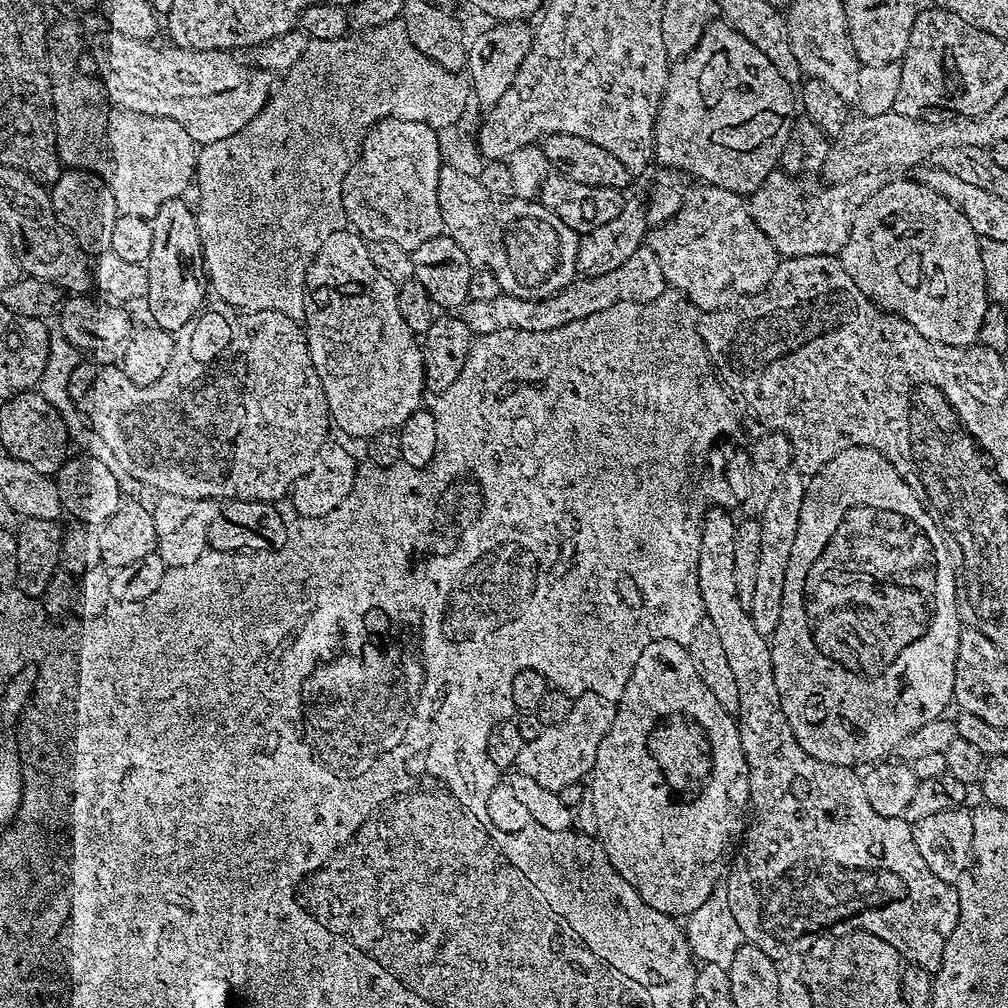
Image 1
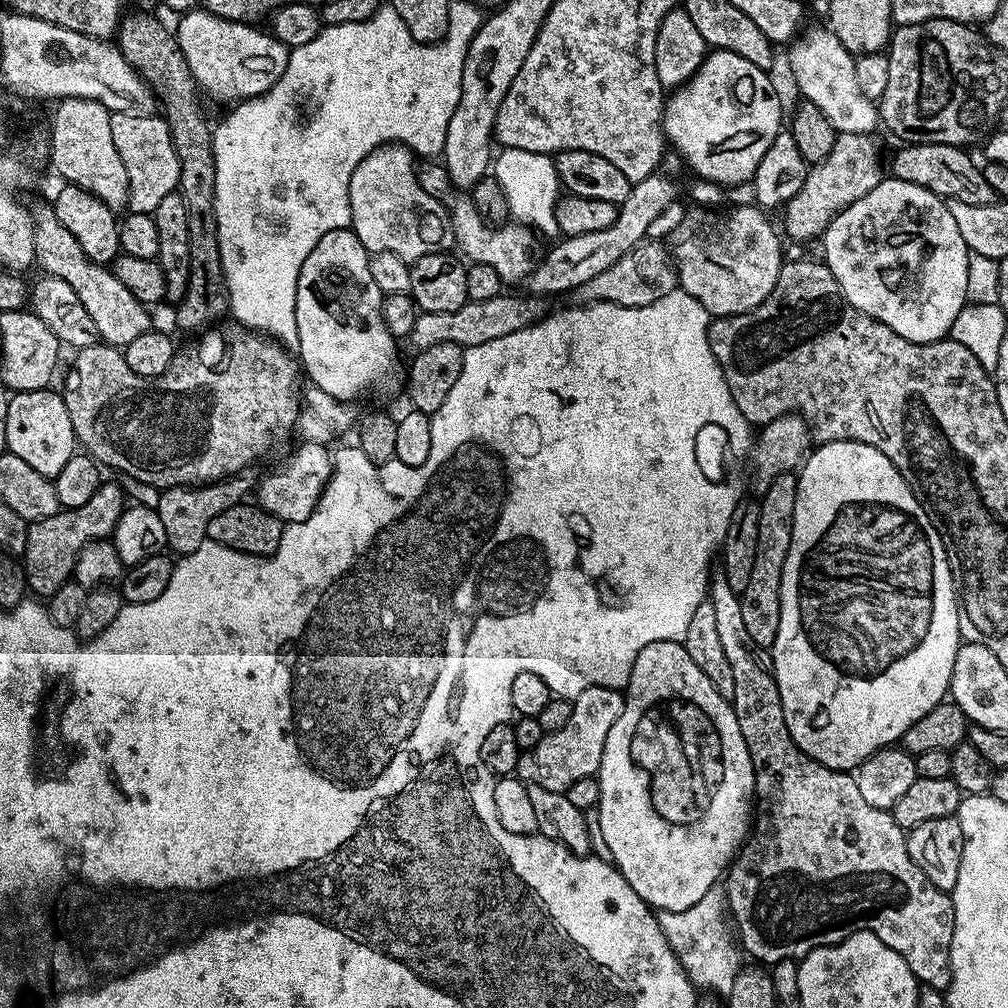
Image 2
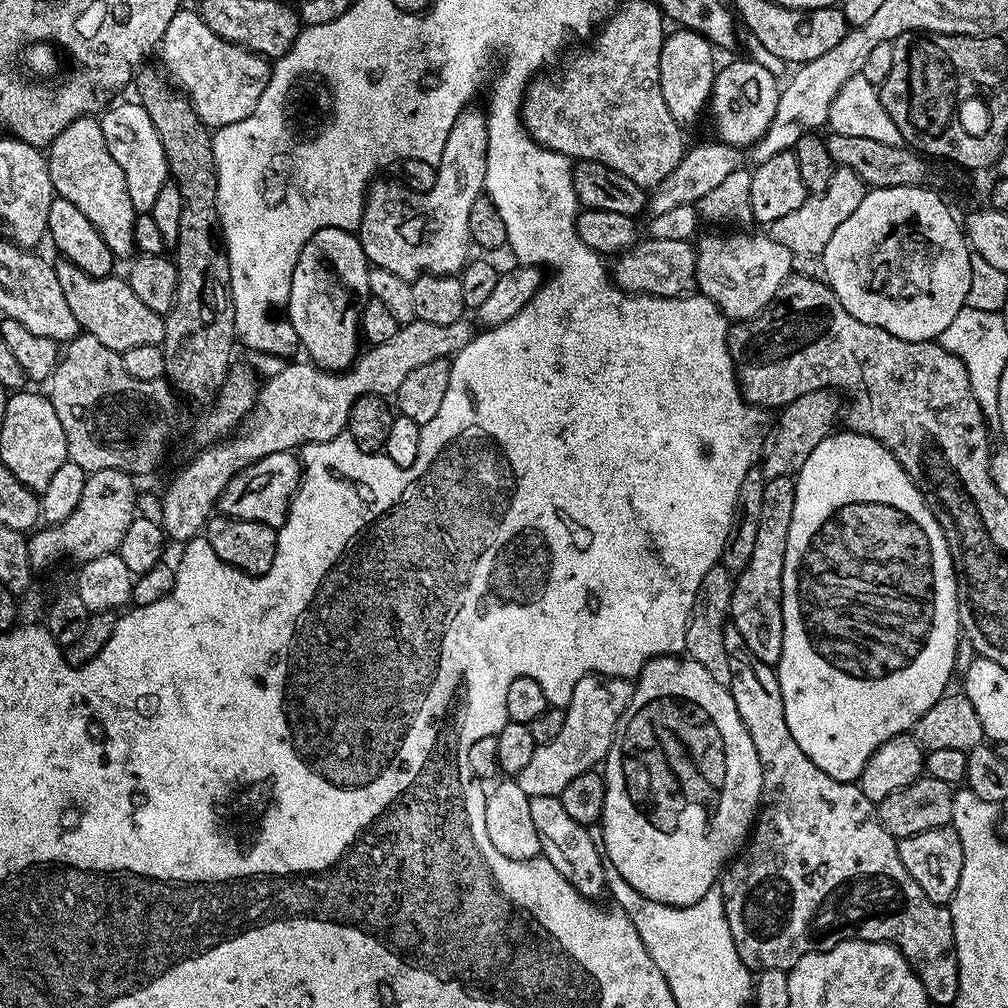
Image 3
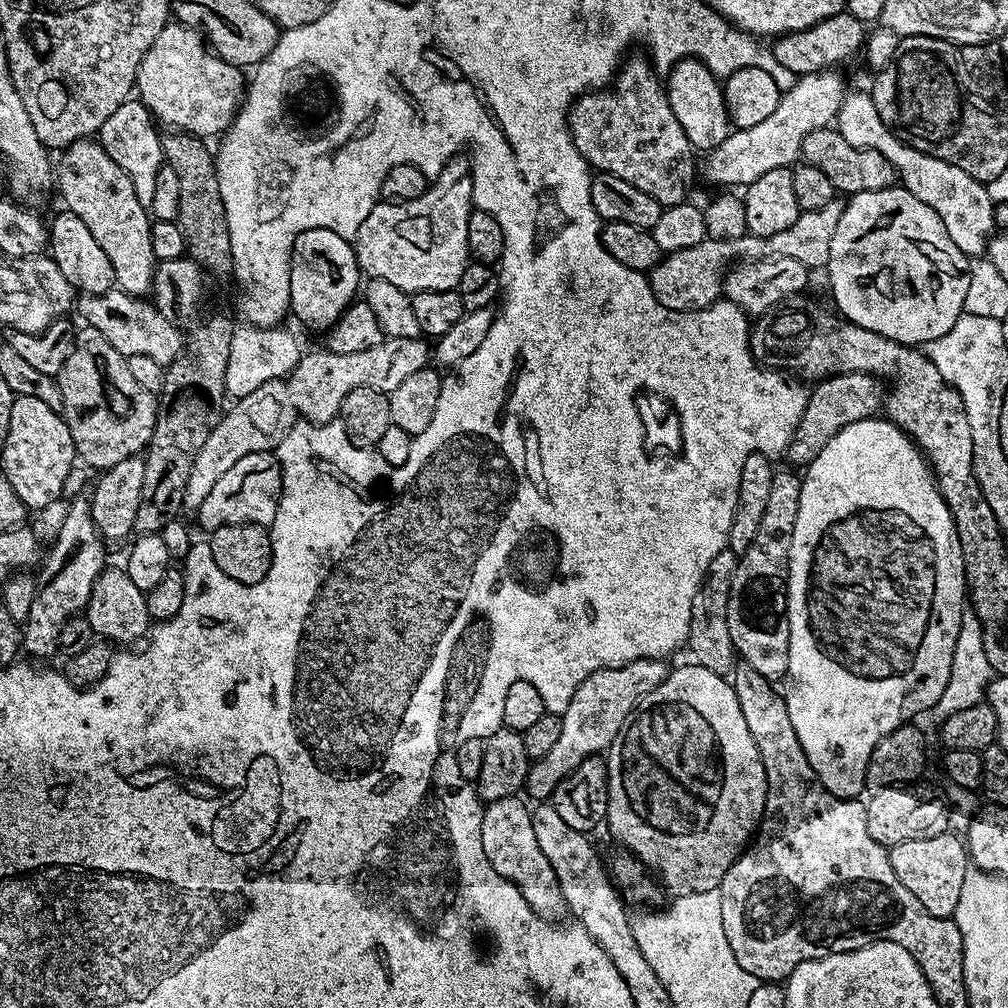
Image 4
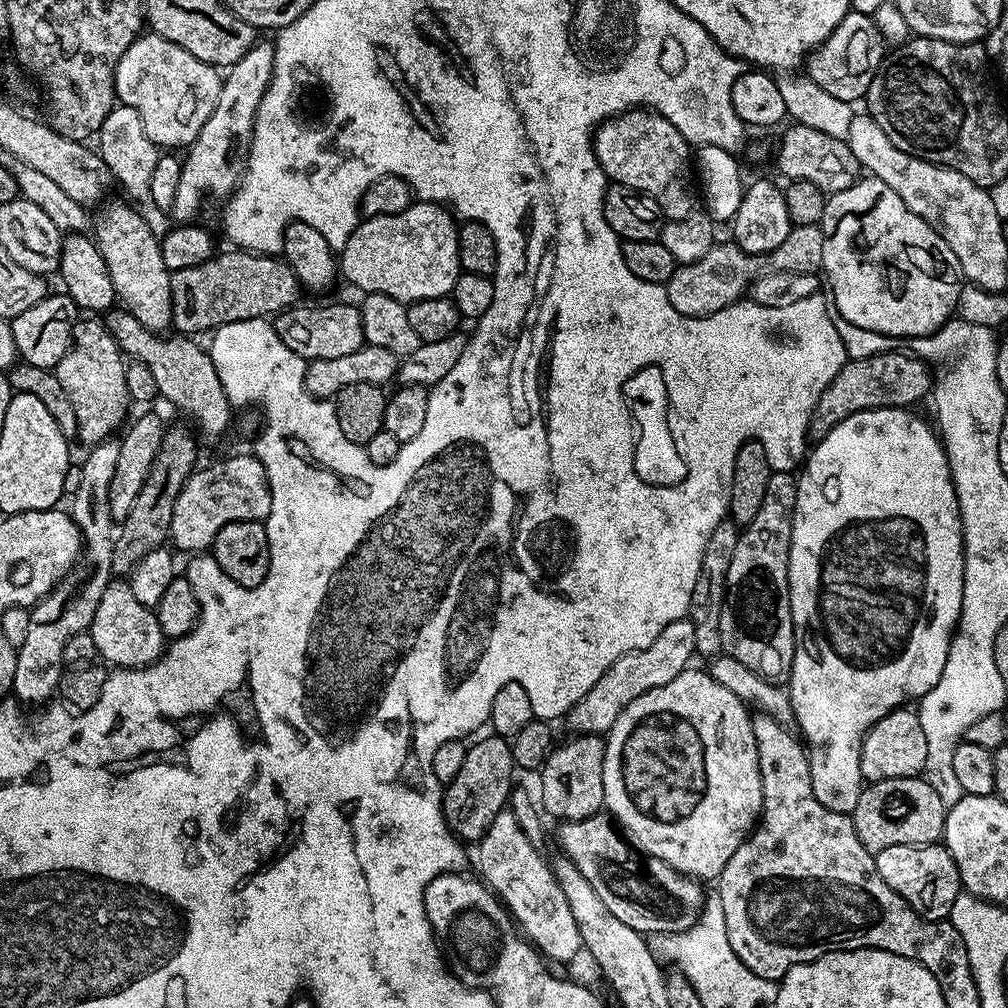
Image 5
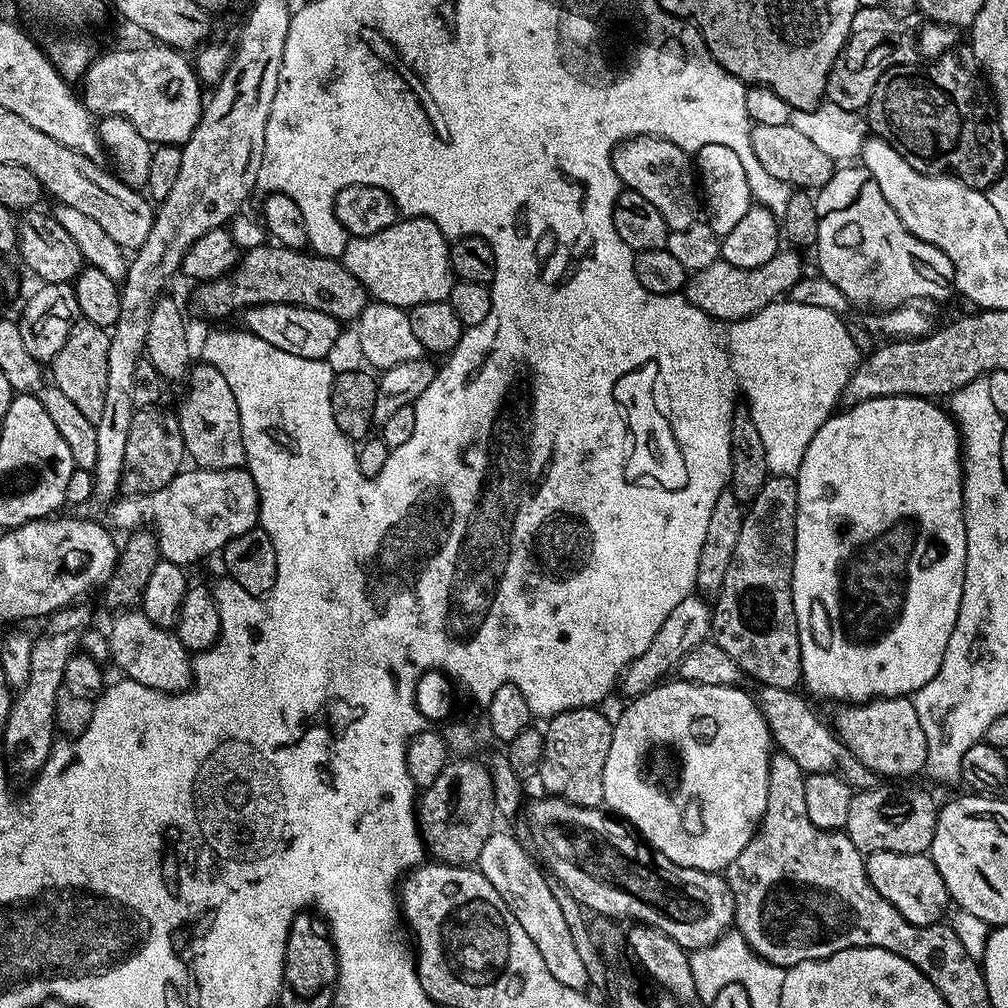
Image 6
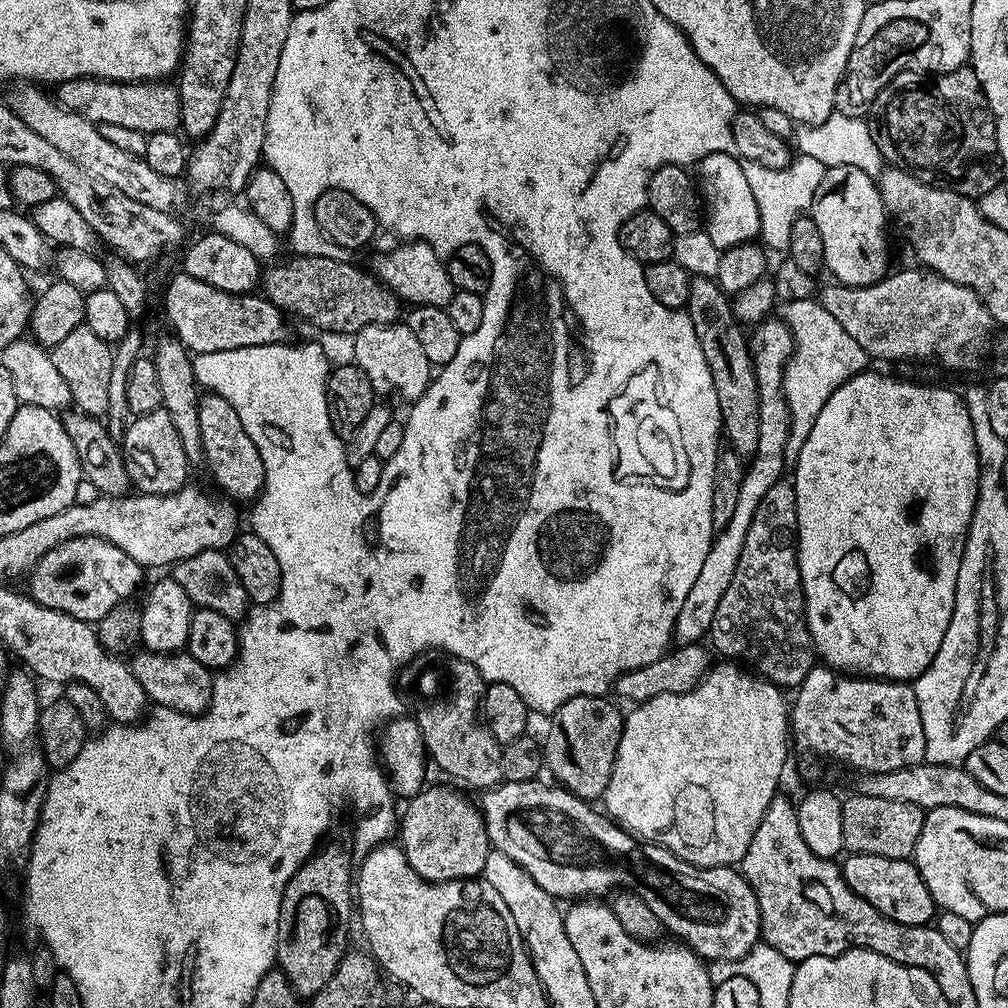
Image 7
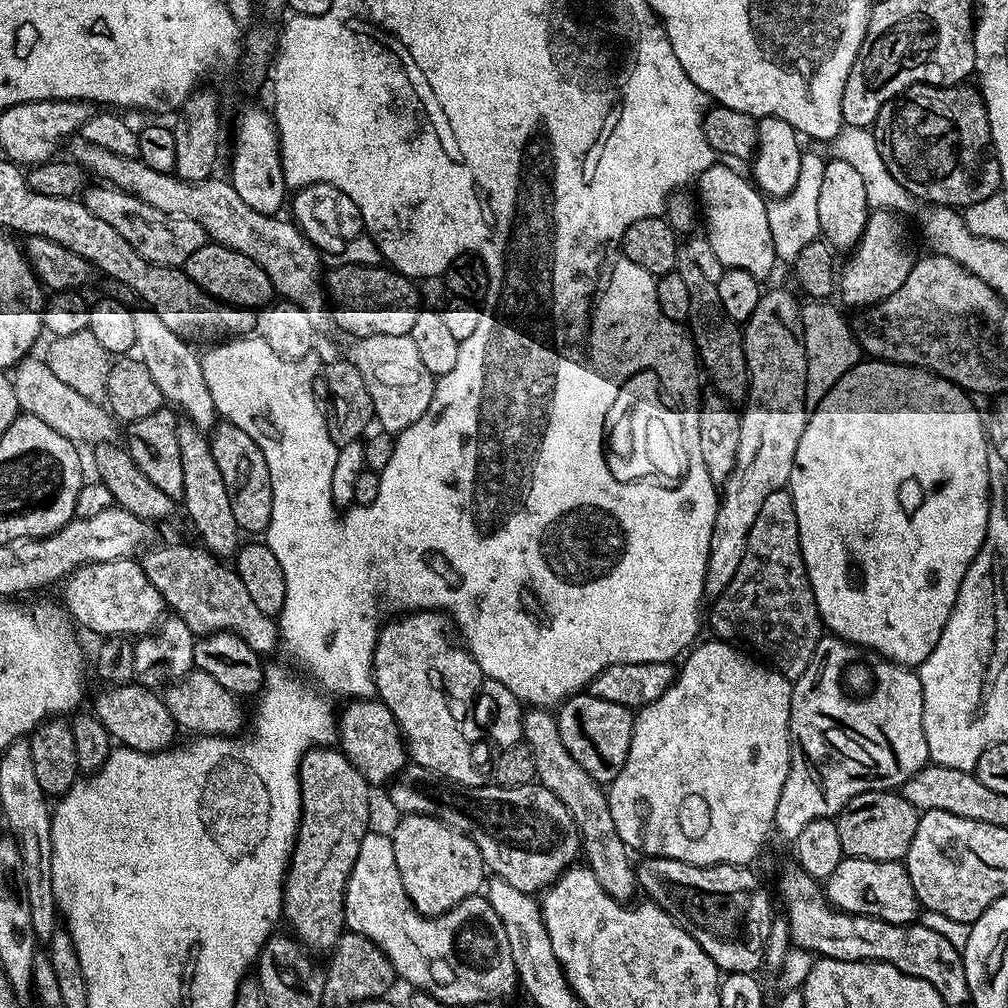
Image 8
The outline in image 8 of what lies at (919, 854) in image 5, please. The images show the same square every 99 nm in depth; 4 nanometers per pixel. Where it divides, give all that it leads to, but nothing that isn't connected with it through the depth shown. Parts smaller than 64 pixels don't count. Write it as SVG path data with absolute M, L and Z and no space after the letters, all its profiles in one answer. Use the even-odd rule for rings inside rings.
M849 856L838 862L826 881L826 895L833 908L855 916L873 916L891 924L911 924L921 911L914 884L903 863L898 860L863 860Z

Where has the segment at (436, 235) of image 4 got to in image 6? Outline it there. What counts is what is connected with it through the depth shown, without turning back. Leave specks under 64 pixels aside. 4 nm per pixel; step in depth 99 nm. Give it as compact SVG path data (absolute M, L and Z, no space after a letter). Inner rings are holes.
M407 217L397 220L386 230L366 236L349 237L340 261L362 282L368 294L387 305L405 310L422 302L447 300L455 284L449 262L449 239L433 220Z

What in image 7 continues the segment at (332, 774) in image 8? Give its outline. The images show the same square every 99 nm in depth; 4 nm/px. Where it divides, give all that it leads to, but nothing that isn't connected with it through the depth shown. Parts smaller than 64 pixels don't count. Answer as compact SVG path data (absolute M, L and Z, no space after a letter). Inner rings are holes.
M326 844L312 853L280 894L274 960L301 998L316 996L330 982L338 962L350 948L348 923L354 920L354 860L352 864L351 854L342 845Z

